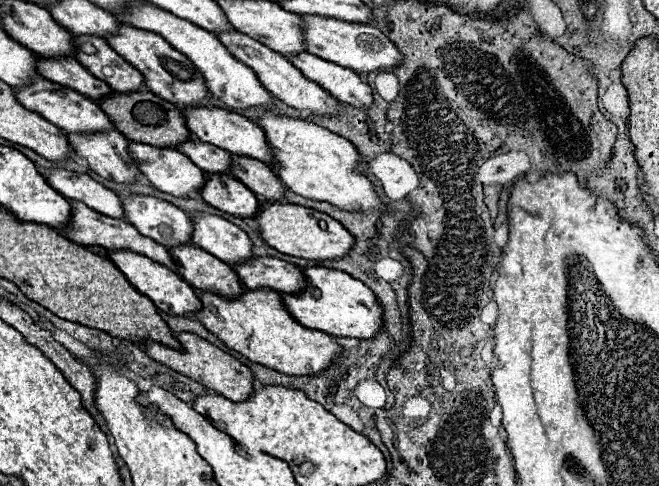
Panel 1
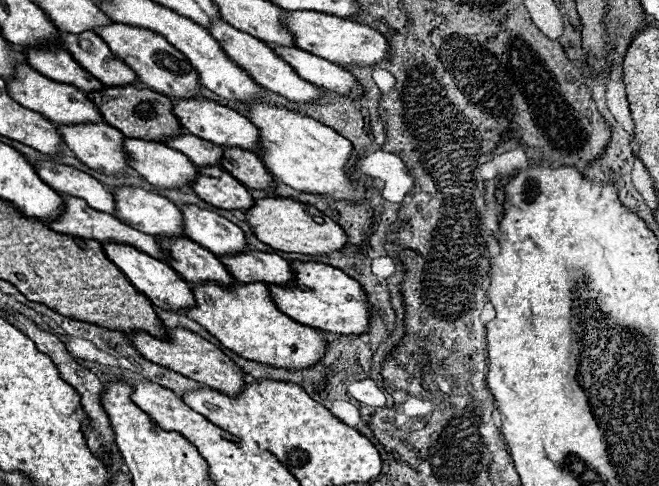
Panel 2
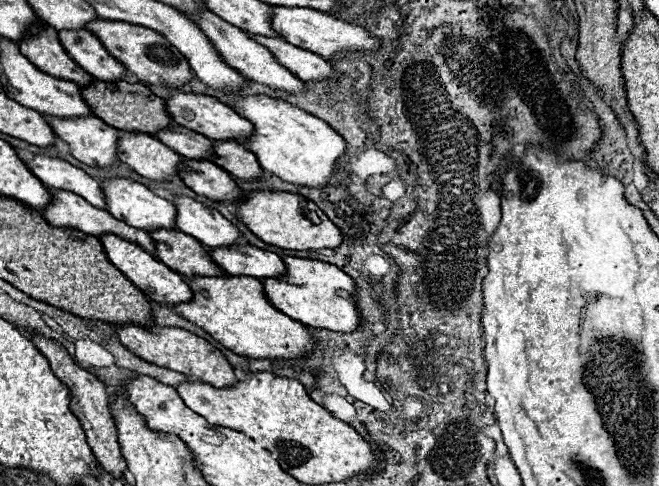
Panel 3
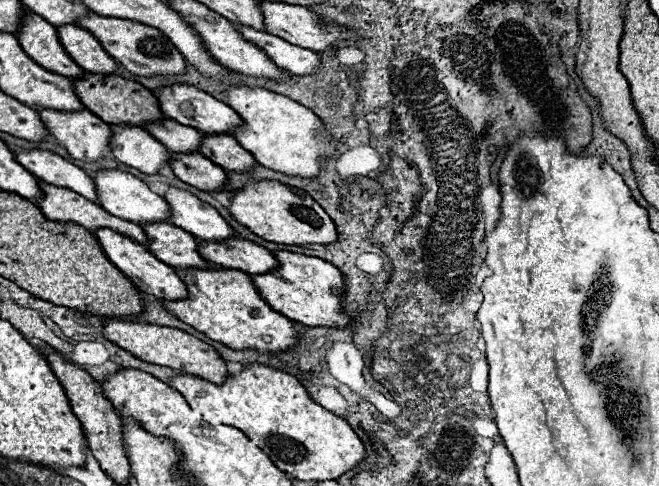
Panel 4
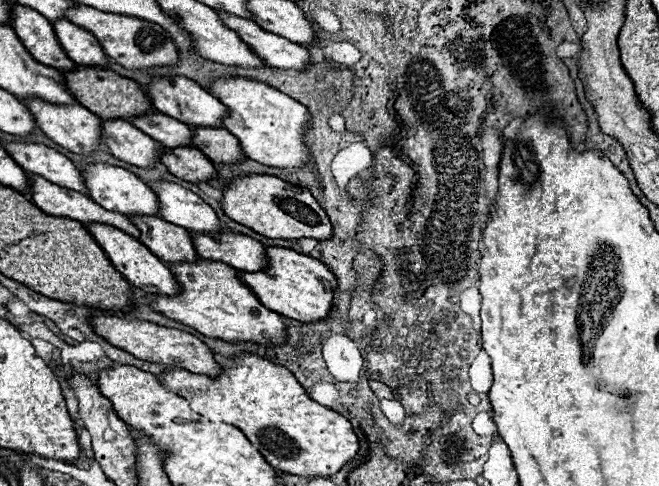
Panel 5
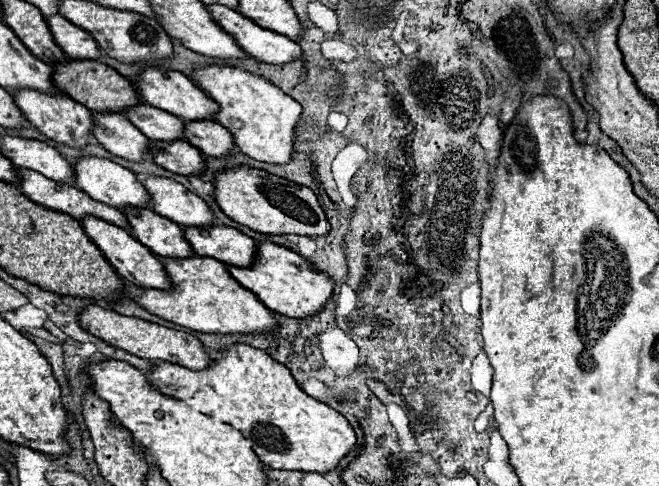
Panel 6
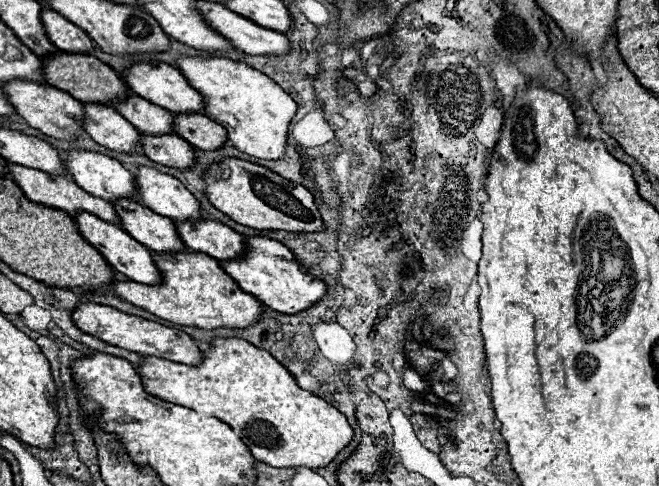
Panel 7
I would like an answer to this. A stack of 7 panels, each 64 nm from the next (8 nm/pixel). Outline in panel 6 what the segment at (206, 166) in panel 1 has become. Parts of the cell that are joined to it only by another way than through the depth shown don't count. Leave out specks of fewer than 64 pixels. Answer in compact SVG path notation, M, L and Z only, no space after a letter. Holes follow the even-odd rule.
M146 102L130 108L128 112L124 112L124 116L150 140L162 140L162 142L184 140L184 122Z

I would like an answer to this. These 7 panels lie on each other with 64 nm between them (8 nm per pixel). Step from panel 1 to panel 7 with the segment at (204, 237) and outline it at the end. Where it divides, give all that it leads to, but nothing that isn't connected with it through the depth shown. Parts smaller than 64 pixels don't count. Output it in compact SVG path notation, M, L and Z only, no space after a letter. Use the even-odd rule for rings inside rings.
M142 166L136 174L136 186L142 204L160 216L168 216L176 222L204 218L200 202L174 176Z

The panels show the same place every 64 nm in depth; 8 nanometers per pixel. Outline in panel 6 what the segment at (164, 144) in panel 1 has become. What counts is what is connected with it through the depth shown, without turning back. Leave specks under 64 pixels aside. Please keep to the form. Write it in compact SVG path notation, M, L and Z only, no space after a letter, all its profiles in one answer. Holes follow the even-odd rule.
M68 58L66 62L54 66L52 82L62 92L72 96L72 100L84 104L86 108L90 108L94 112L126 112L130 106L142 102L138 90L134 88L134 84L128 78L120 76L114 68L108 68L106 64L100 64L96 60L72 60L72 58Z

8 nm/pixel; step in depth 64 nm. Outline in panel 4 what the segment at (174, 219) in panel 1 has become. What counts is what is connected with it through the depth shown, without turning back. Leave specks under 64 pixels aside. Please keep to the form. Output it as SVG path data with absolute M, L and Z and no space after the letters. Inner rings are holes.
M100 170L96 172L96 178L94 178L94 184L96 184L96 192L98 192L98 198L100 198L100 206L122 218L122 220L128 220L132 224L154 224L154 222L166 222L168 224L168 216L170 216L170 206L168 202L154 194L142 180L134 178L132 174L126 174L126 172L120 172L120 170Z

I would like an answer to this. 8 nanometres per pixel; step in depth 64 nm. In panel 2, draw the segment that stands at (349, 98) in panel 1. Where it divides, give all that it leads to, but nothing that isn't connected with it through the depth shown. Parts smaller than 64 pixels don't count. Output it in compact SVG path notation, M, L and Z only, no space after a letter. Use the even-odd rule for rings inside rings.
M272 46L272 50L282 60L286 60L298 72L298 76L304 78L306 82L312 82L322 88L330 88L336 94L348 96L348 98L360 98L364 94L364 86L360 86L346 68L342 68L334 62L328 62L328 60L314 56L310 52L304 52L300 48Z

